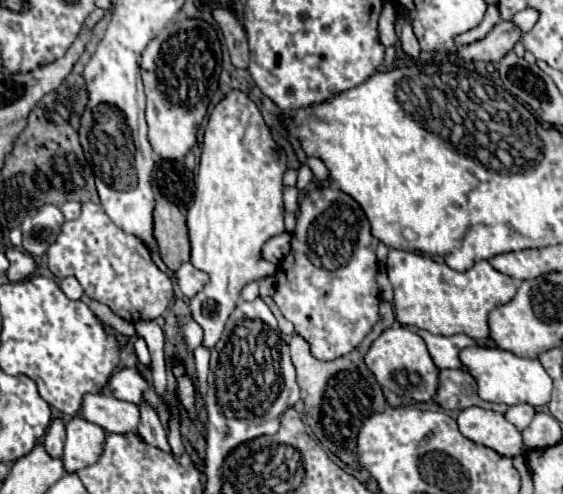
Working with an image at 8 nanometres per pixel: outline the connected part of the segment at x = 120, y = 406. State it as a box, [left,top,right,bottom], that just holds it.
[81,394,139,434]

